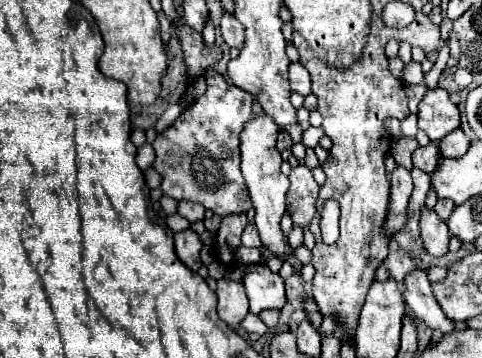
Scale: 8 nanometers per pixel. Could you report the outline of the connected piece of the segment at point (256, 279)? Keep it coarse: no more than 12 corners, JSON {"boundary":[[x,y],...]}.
{"boundary":[[259,262],[243,274],[249,312],[279,310],[285,284]]}

